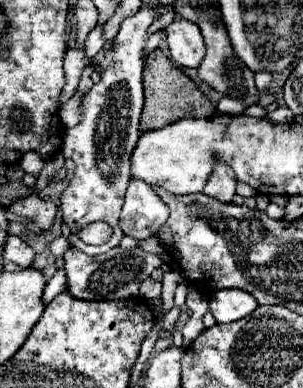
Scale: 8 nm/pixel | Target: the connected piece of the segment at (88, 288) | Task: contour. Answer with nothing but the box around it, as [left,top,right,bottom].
[64,246,160,300]

